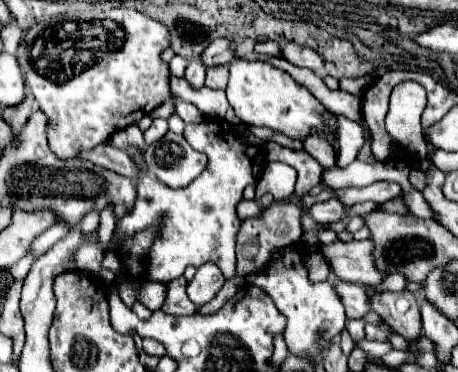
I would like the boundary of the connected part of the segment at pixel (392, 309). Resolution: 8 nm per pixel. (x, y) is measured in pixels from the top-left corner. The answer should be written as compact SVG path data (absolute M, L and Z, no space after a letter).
M373 293L371 307L391 325L395 333L405 337L409 343L415 343L421 337L421 313L413 293Z

